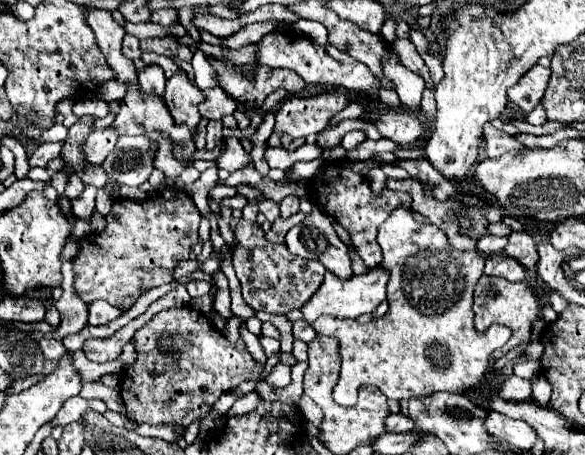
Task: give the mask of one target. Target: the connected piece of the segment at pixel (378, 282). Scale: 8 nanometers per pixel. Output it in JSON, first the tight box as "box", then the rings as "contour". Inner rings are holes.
{"box":[301,267,389,325],"contour":[[[373,267],[367,275],[353,275],[351,279],[339,279],[337,275],[331,275],[327,271],[321,287],[315,291],[315,295],[301,309],[303,321],[311,325],[319,315],[335,315],[335,317],[343,317],[343,319],[345,317],[357,319],[363,313],[371,313],[385,299],[387,281],[389,281],[389,273],[381,267]]]}

